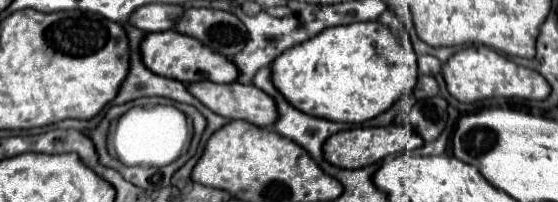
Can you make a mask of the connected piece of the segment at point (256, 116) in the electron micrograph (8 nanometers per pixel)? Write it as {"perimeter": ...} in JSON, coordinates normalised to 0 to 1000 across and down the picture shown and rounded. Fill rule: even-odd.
{"perimeter":[[[357,401],[342,411],[339,441],[382,559],[392,559],[407,589],[439,589],[461,629],[489,629],[500,579],[493,490],[457,421],[392,421],[382,401]]]}

